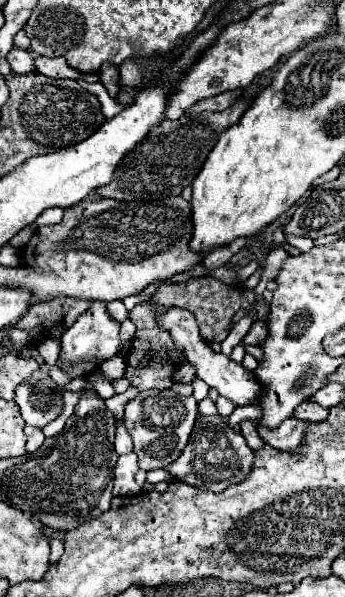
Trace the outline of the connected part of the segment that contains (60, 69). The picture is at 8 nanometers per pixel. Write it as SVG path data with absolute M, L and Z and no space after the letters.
M36 57L34 59L36 71L44 73L46 77L60 77L60 79L84 79L84 81L98 81L99 77L96 73L80 73L74 67L70 67L66 63L64 57Z

